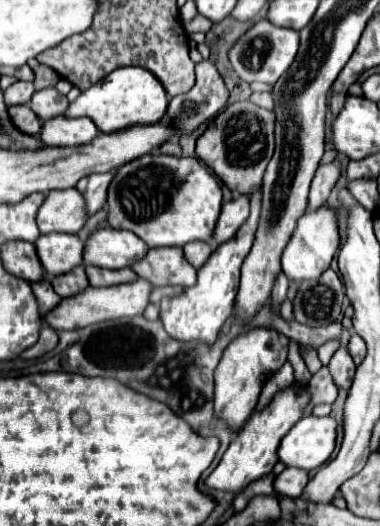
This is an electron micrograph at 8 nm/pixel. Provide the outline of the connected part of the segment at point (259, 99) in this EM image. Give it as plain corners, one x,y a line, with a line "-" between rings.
252,92
252,96
248,100
254,102
254,104
258,104
260,108
272,110
272,96
270,96
270,92

